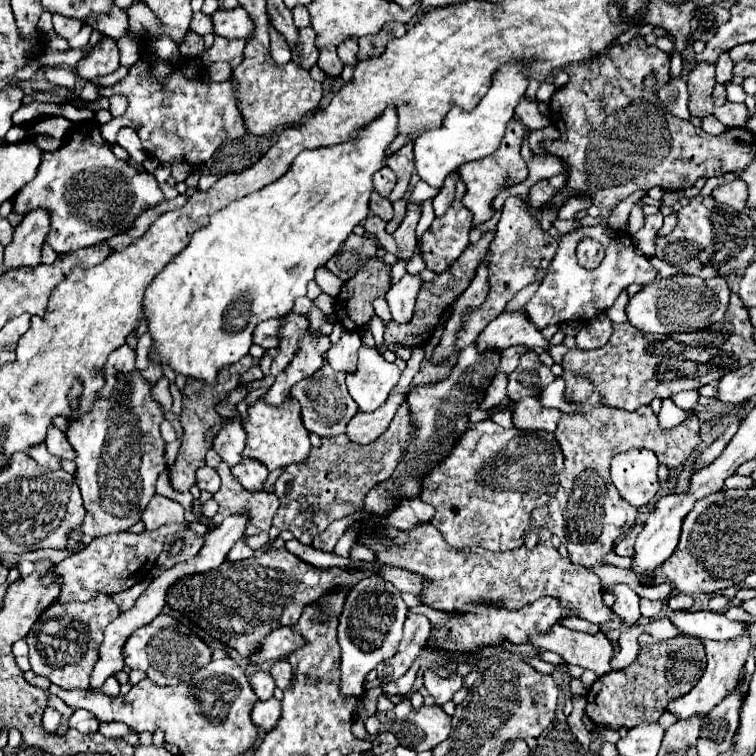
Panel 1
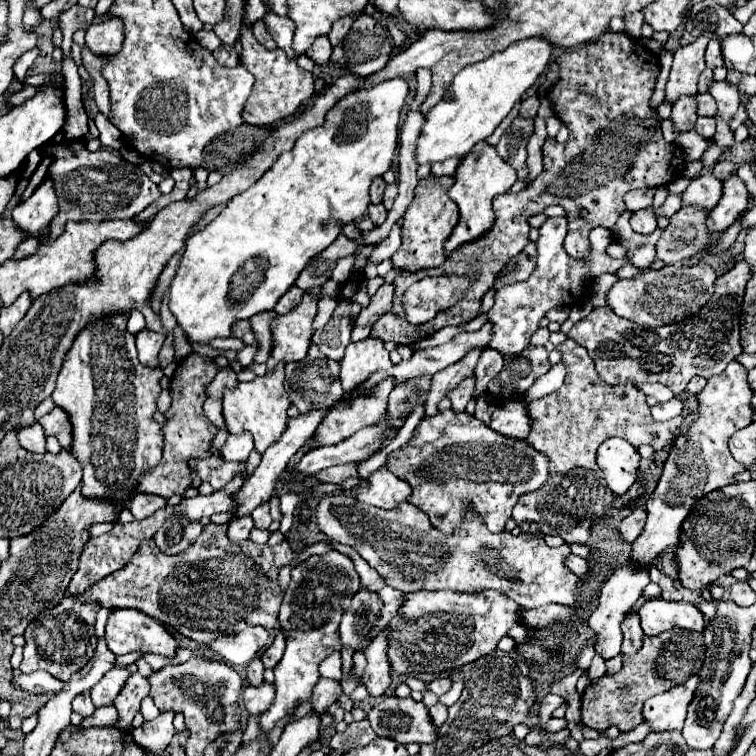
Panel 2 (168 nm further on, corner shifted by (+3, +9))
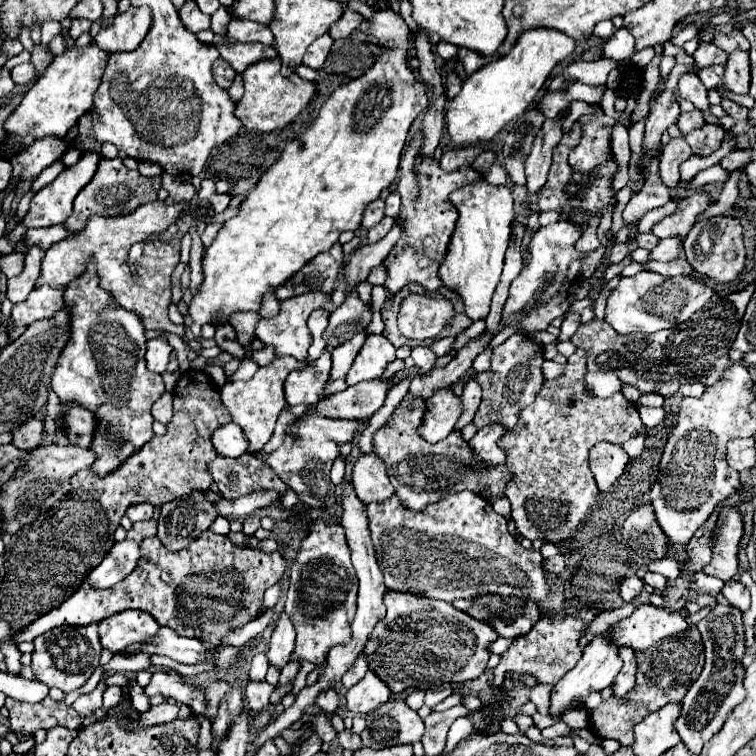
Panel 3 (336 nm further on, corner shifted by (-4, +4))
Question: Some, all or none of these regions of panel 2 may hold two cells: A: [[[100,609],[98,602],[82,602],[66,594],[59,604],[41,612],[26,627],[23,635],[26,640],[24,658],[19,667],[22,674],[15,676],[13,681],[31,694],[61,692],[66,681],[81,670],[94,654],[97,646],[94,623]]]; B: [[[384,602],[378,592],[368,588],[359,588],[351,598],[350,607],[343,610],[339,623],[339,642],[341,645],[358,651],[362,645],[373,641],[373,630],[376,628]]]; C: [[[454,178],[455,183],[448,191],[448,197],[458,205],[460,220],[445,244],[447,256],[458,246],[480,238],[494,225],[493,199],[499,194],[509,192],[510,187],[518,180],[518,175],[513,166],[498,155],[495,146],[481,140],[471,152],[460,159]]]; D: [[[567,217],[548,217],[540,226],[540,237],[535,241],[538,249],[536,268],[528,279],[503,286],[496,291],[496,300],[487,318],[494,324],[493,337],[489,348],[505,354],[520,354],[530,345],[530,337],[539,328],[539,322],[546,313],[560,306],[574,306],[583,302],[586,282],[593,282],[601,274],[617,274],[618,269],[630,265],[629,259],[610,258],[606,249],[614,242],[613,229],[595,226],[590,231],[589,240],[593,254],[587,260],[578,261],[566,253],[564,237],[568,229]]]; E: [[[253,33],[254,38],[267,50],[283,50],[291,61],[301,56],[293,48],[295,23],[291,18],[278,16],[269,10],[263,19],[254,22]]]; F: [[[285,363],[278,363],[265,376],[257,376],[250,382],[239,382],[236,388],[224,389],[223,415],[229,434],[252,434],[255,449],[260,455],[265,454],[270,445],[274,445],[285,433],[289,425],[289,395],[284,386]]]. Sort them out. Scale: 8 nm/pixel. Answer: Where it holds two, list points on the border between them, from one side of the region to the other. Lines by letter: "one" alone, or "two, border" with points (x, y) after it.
A: two, border (22, 673), (43, 669), (64, 683)
B: one
C: one
D: one
E: two, border (263, 19), (266, 31), (278, 48)
F: one

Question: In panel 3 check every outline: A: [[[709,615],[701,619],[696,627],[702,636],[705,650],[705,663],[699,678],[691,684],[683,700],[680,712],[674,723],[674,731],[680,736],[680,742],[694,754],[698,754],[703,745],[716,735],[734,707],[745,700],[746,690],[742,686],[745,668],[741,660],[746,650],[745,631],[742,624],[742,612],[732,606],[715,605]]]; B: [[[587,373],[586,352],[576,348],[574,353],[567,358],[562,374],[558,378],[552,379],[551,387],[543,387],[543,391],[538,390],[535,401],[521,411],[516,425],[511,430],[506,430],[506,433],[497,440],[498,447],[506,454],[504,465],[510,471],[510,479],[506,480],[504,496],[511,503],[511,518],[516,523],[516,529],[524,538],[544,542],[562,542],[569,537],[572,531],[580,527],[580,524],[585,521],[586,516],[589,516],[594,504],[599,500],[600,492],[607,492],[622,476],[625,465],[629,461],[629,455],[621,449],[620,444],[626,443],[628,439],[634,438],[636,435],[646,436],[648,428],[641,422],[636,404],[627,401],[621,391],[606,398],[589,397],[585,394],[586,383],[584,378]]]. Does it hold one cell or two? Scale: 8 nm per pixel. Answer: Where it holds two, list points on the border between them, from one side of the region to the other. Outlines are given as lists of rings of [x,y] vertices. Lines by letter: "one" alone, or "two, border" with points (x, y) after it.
A: one
B: two, border (619, 444), (602, 440), (597, 442), (588, 451), (588, 468), (596, 487), (600, 491)

